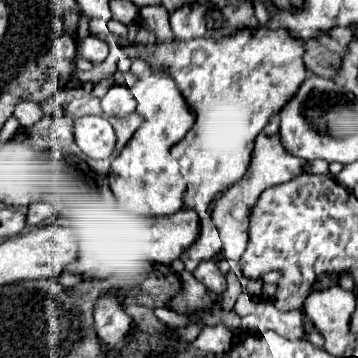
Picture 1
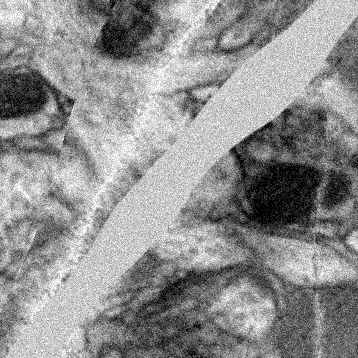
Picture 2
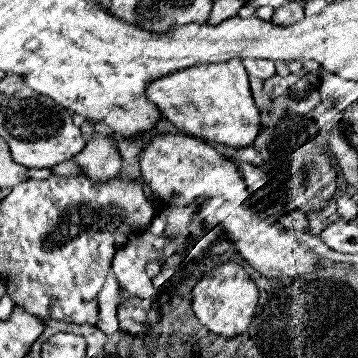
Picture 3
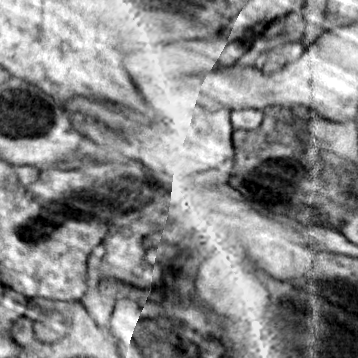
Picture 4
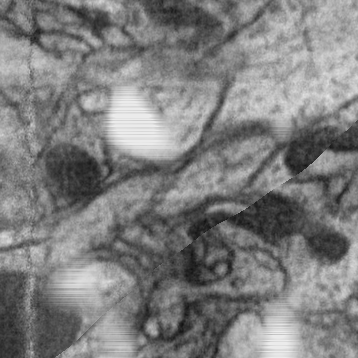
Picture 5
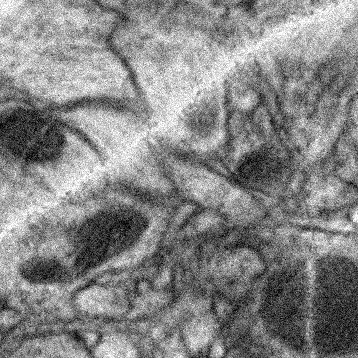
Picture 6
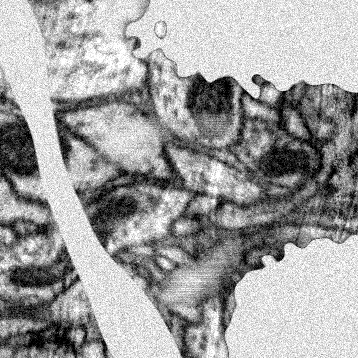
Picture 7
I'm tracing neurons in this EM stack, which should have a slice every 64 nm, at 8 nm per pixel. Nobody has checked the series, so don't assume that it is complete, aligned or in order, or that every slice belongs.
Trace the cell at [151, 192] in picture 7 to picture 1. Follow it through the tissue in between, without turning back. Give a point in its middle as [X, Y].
[312, 226]

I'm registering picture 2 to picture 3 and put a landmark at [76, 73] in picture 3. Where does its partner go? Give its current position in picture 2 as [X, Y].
[66, 56]

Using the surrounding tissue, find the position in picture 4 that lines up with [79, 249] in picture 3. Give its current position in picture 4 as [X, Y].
[64, 233]

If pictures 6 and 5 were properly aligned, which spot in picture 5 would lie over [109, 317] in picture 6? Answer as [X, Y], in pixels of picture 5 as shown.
[254, 297]

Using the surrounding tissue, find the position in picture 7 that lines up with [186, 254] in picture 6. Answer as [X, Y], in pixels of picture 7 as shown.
[209, 243]

